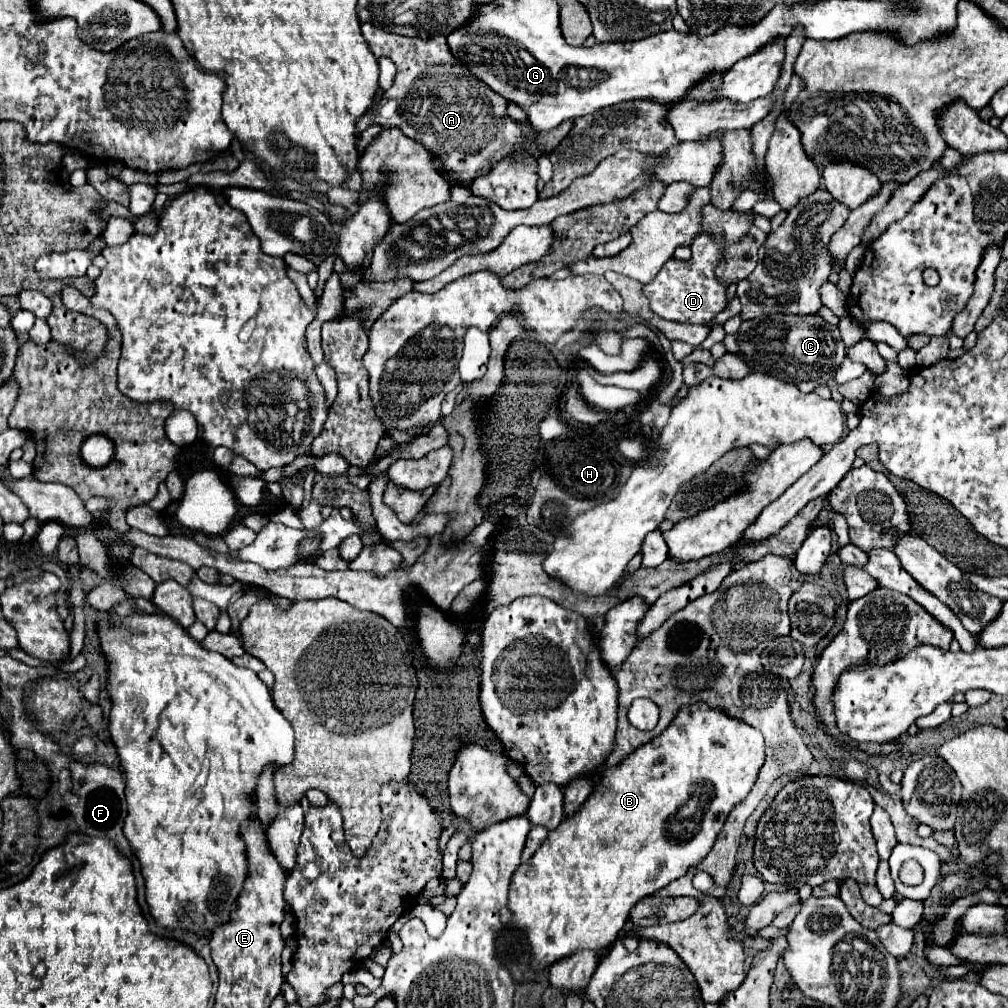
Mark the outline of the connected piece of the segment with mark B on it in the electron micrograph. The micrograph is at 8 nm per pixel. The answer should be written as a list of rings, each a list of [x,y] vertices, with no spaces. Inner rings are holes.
[[[696,704],[696,706],[684,706],[678,712],[678,716],[672,720],[672,724],[660,736],[656,736],[652,742],[646,742],[644,746],[640,746],[638,750],[628,754],[628,758],[624,762],[620,762],[620,766],[606,768],[600,774],[598,784],[594,786],[594,790],[588,796],[588,800],[584,802],[584,806],[576,814],[566,816],[560,822],[560,826],[548,834],[548,838],[534,852],[534,856],[530,860],[522,862],[512,876],[508,908],[514,912],[514,918],[512,918],[510,924],[518,926],[526,932],[528,942],[532,946],[532,968],[548,966],[548,964],[552,964],[552,962],[568,956],[568,954],[574,954],[578,950],[584,950],[584,948],[596,950],[596,952],[602,952],[604,948],[608,948],[616,940],[624,922],[628,920],[630,910],[642,898],[654,894],[656,890],[668,886],[672,880],[684,876],[692,866],[696,866],[708,854],[708,850],[712,850],[718,834],[722,832],[722,826],[724,826],[728,814],[734,810],[736,804],[740,804],[750,794],[750,788],[756,780],[756,774],[762,766],[762,762],[764,762],[764,738],[758,730],[754,730],[752,726],[748,726],[740,720],[730,718],[720,708],[708,708],[706,704]]]

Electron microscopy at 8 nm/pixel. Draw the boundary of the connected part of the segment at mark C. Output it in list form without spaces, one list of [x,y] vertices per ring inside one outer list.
[[[770,314],[764,318],[752,318],[750,322],[742,322],[740,330],[736,334],[730,334],[724,338],[726,350],[736,354],[738,358],[742,358],[748,368],[752,372],[764,372],[770,374],[774,378],[780,378],[788,384],[798,386],[802,392],[812,392],[816,386],[820,384],[828,384],[838,366],[842,364],[842,360],[846,358],[846,346],[840,338],[840,330],[836,324],[826,322],[820,314],[808,314],[808,316],[800,316],[800,314]]]

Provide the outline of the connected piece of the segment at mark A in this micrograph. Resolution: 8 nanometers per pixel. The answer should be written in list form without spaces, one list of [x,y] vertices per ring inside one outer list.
[[[362,24],[362,36],[366,38],[372,54],[376,58],[390,58],[398,72],[396,72],[396,80],[392,84],[392,88],[388,88],[380,102],[374,108],[374,114],[366,114],[360,122],[358,122],[358,134],[364,132],[370,124],[380,124],[382,128],[400,128],[404,134],[408,134],[408,138],[414,138],[416,142],[424,144],[436,158],[442,158],[446,162],[444,172],[454,180],[454,182],[472,182],[478,176],[488,174],[502,158],[510,156],[512,152],[522,152],[522,150],[530,150],[532,156],[540,158],[544,156],[542,152],[538,152],[534,142],[526,142],[522,138],[522,130],[520,126],[510,120],[506,116],[506,100],[498,94],[494,94],[488,86],[484,86],[484,82],[480,82],[478,78],[474,78],[466,66],[462,66],[448,50],[446,38],[444,36],[436,36],[436,38],[406,38],[406,36],[398,36],[392,32],[384,32],[372,24]]]

